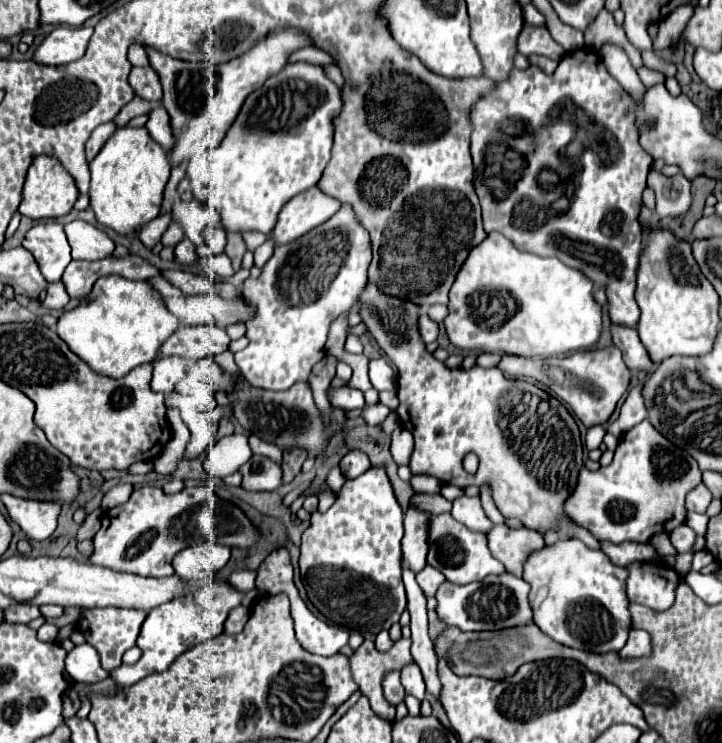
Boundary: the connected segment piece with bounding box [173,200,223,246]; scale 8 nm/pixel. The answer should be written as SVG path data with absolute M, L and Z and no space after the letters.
M177 200L173 204L173 218L183 226L185 230L185 236L195 242L197 246L201 244L201 234L203 234L203 228L207 224L213 224L217 228L223 228L221 222L219 222L219 216L213 208L209 208L207 204L201 204L197 200Z

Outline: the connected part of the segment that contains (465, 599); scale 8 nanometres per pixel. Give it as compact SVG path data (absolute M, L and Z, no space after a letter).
M503 572L497 576L487 576L485 580L471 582L465 586L445 580L441 584L441 588L437 588L435 612L437 612L439 620L443 620L447 626L457 626L463 632L511 628L511 626L525 624L533 618L527 594L529 594L529 584L523 578L517 578L509 572Z

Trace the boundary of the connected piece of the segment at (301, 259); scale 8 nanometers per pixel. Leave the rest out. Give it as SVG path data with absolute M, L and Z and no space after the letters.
M343 204L333 218L313 228L313 232L301 236L301 240L293 240L289 244L281 244L281 248L275 248L275 254L263 266L261 276L257 280L247 278L243 282L243 296L249 300L249 304L257 306L257 316L247 322L247 338L251 342L245 350L235 352L235 364L251 386L287 390L295 382L305 382L309 378L311 368L325 356L323 346L327 340L329 324L337 316L345 314L363 292L367 284L369 262L369 232L357 224L357 218L353 216L353 208L349 208L349 204Z

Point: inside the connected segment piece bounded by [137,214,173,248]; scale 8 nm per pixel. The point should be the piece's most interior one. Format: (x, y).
(150, 233)

